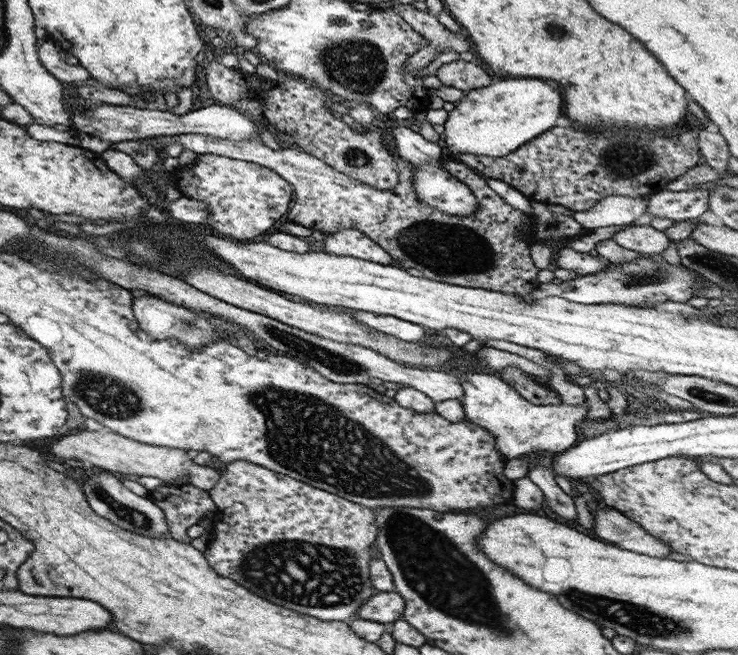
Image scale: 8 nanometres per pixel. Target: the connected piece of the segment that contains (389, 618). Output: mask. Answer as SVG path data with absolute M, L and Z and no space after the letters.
M394 590L391 592L376 591L359 605L355 619L381 624L392 623L394 620L401 619L404 606L403 598Z

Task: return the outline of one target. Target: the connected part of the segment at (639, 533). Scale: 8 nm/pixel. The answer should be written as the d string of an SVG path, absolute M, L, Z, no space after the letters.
M597 507L591 510L591 514L594 518L593 532L605 543L654 558L666 559L671 552L669 545L659 537L653 537L618 510Z

